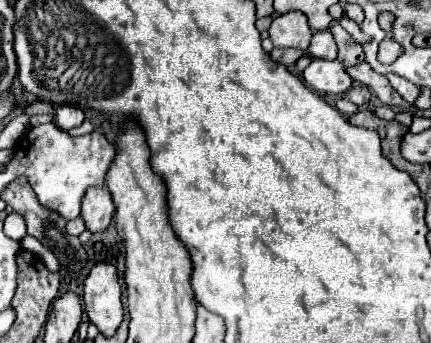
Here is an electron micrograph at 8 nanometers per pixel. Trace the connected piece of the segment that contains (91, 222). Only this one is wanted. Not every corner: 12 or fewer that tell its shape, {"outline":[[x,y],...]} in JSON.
{"outline":[[107,187],[87,189],[81,209],[91,233],[109,227],[115,205]]}

